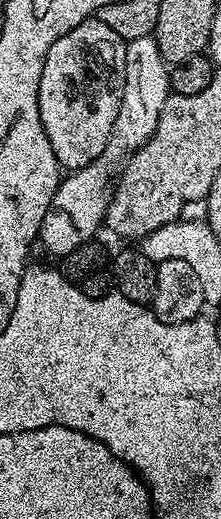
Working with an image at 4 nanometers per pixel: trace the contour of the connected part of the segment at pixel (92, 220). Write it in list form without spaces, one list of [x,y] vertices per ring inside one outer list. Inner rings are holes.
[[[152,35],[129,39],[126,42],[126,81],[122,93],[122,105],[118,105],[118,117],[114,117],[114,129],[110,133],[110,141],[106,141],[106,149],[90,165],[82,169],[65,174],[61,178],[58,189],[52,198],[52,204],[48,207],[46,217],[40,226],[38,236],[39,246],[44,246],[55,257],[63,257],[74,253],[78,245],[95,240],[96,230],[104,223],[104,214],[108,212],[110,192],[114,186],[114,180],[119,176],[122,164],[133,151],[138,150],[154,133],[158,125],[158,117],[162,113],[162,105],[166,105],[170,88],[168,77],[170,74],[169,64],[165,63],[155,38]]]

